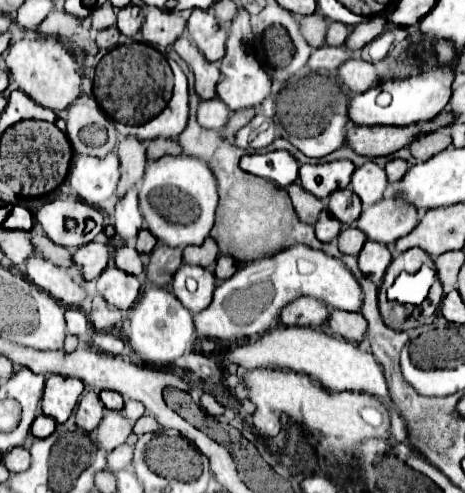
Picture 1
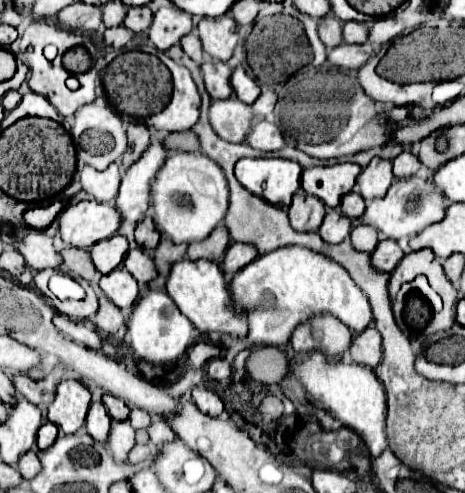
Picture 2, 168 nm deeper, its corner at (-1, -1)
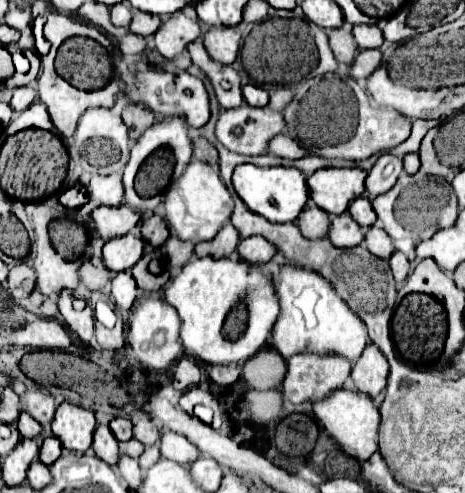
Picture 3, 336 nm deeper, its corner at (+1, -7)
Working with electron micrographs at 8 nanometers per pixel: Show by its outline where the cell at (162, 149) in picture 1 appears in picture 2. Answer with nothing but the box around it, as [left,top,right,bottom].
[161,130,199,152]

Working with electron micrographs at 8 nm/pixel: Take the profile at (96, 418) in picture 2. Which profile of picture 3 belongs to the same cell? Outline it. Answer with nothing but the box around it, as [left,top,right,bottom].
[93,426,119,466]

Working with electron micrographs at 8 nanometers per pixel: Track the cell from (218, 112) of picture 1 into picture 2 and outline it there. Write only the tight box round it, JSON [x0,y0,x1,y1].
[209,96,251,142]

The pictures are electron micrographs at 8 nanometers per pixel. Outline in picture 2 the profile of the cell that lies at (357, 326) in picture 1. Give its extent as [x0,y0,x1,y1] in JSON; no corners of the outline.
[349,326,381,368]

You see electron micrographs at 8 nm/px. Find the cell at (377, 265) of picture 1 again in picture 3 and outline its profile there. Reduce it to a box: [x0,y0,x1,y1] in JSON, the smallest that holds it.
[389,252,411,286]

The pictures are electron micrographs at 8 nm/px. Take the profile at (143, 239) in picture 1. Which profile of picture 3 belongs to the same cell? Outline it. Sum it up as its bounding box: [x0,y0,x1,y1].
[141,214,169,246]

